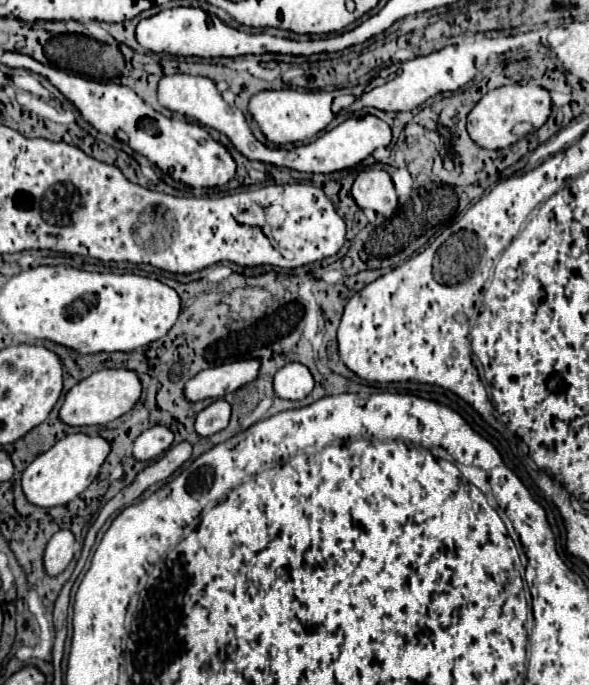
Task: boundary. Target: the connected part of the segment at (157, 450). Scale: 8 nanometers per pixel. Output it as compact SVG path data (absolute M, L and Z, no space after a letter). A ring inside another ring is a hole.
M154 425L150 429L146 429L132 447L132 457L136 461L150 461L158 455L162 455L174 441L174 435L168 427L162 425Z

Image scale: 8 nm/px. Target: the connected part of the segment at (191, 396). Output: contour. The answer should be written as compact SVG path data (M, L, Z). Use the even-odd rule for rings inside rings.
M258 359L236 361L204 369L184 385L184 399L190 403L204 399L222 399L224 395L234 393L238 387L254 381L258 369L260 369Z

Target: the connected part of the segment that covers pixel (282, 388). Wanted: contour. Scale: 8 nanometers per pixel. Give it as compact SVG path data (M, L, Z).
M288 363L274 375L274 393L280 399L304 399L314 389L314 377L302 363Z

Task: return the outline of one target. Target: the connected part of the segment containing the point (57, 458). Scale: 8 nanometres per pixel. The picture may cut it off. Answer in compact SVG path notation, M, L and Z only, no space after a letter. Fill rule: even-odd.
M74 433L58 443L54 443L46 453L36 457L22 473L22 491L24 497L36 505L36 507L56 507L70 503L74 497L78 497L86 487L92 483L92 479L98 475L98 469L102 467L104 459L110 453L110 445L100 435L84 435Z

